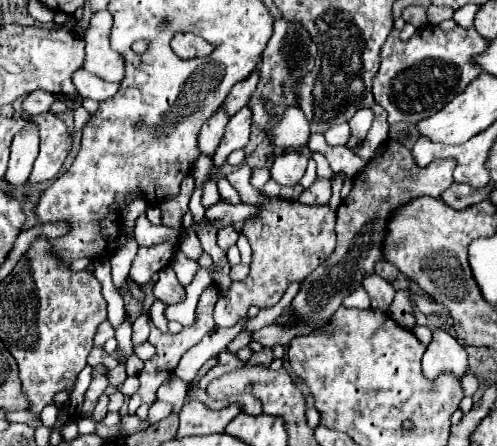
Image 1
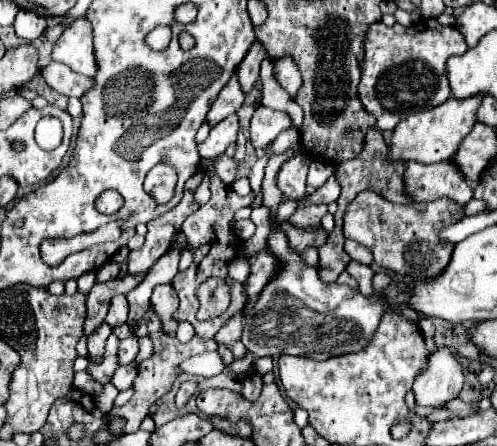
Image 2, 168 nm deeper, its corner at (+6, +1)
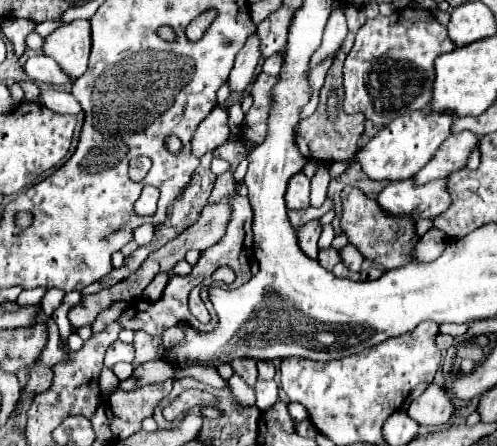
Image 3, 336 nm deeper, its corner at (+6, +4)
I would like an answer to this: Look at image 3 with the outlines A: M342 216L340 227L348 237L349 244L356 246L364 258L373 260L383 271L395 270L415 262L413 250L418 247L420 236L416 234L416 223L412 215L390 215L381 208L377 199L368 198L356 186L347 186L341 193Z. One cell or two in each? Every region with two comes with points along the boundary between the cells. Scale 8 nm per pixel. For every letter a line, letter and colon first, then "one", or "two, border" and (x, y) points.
A: one

